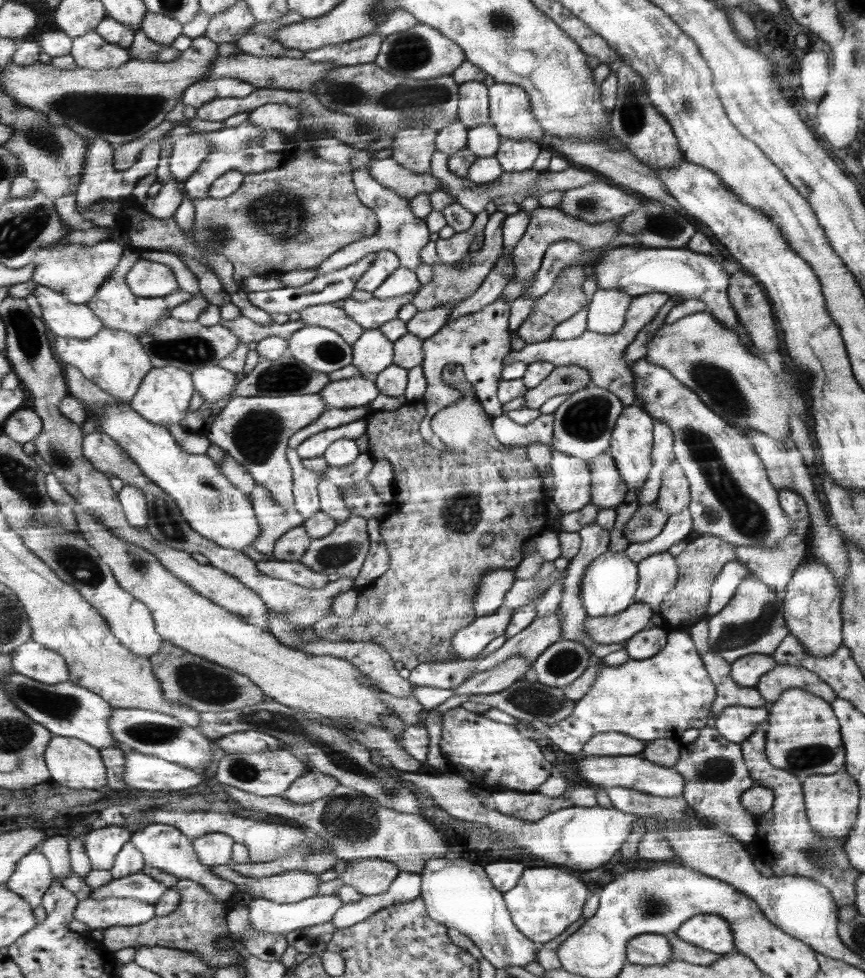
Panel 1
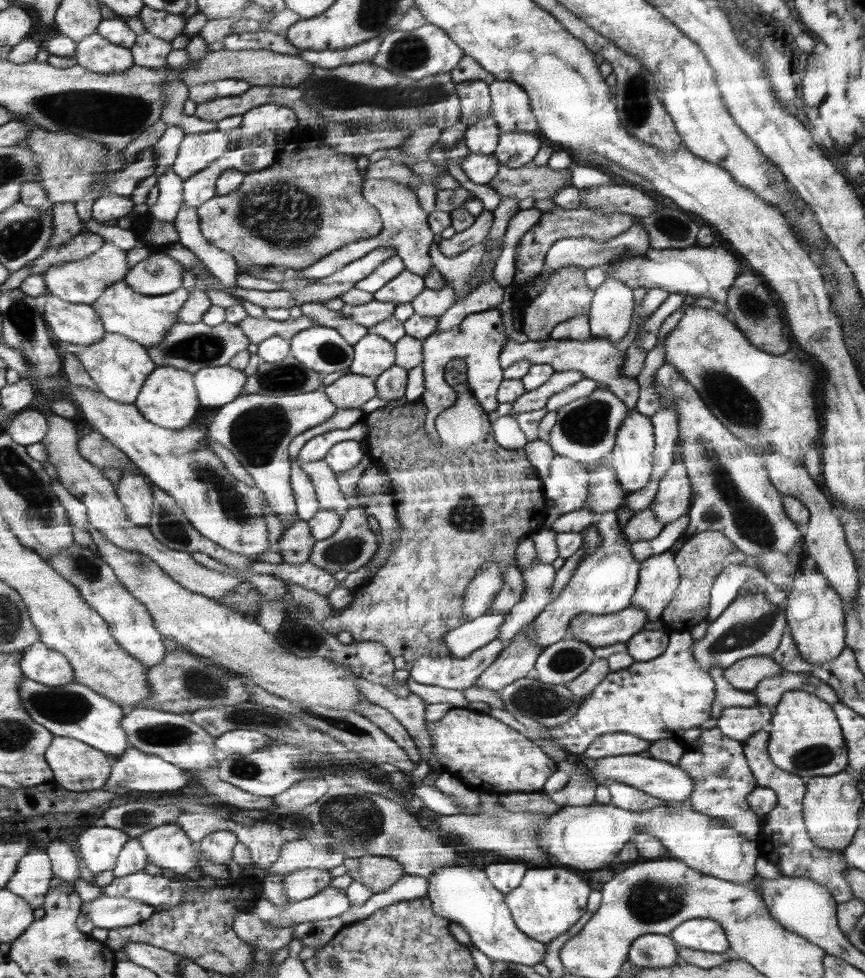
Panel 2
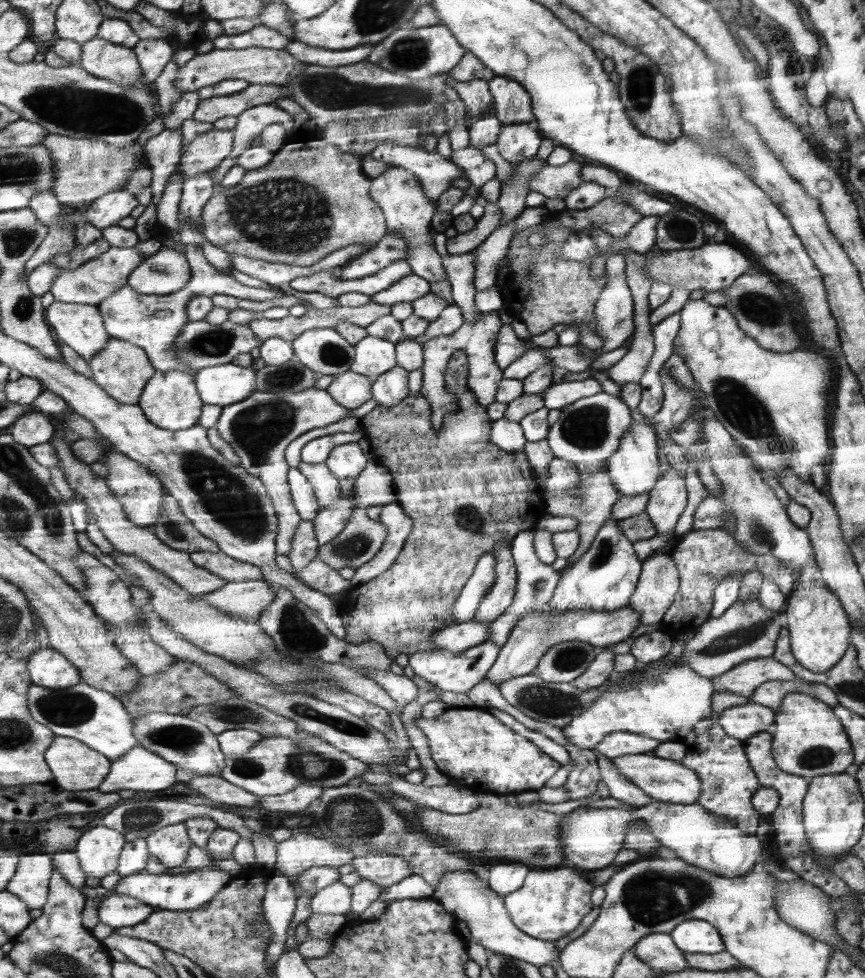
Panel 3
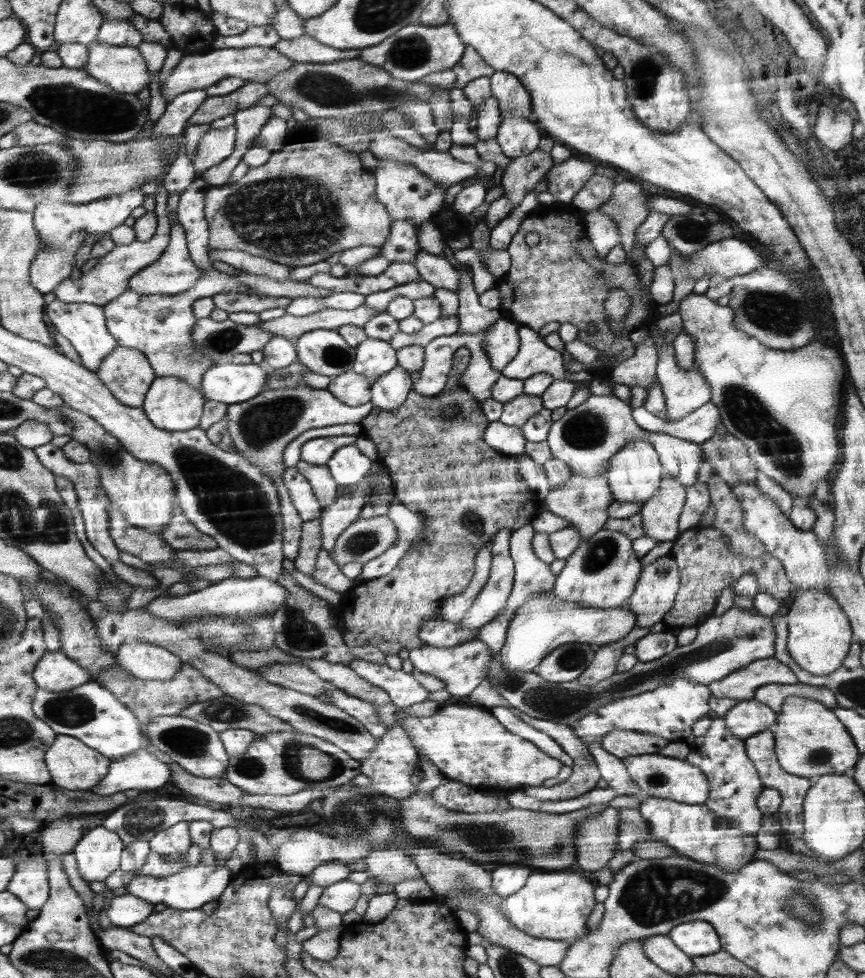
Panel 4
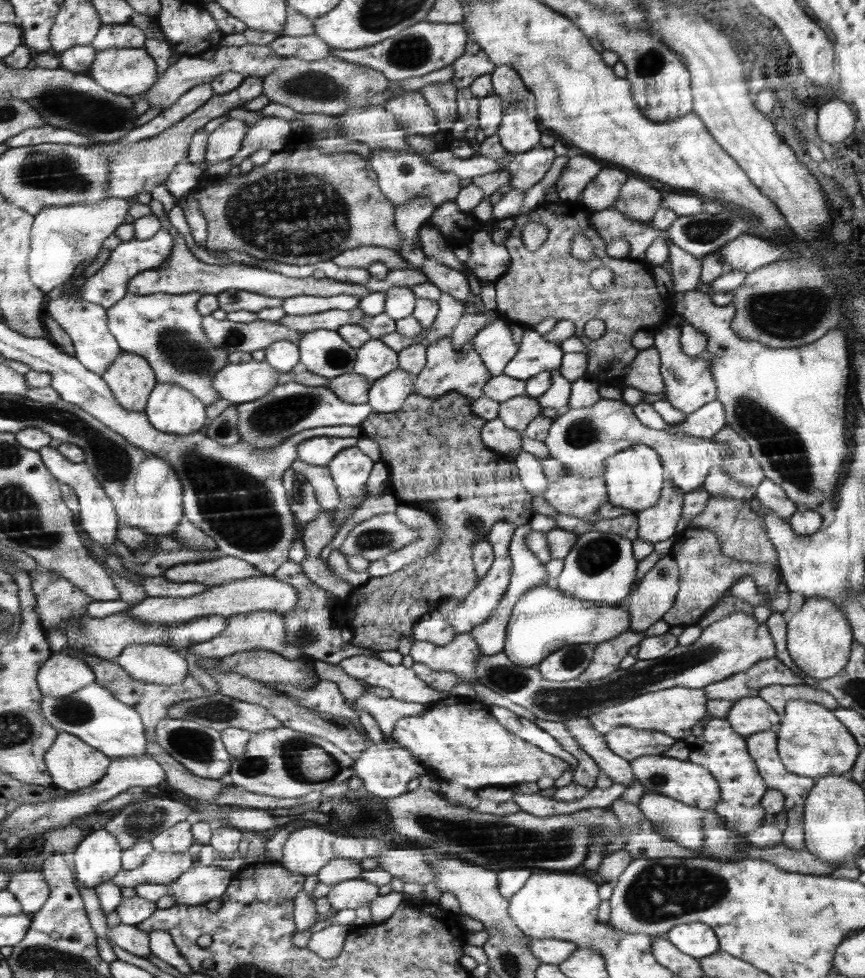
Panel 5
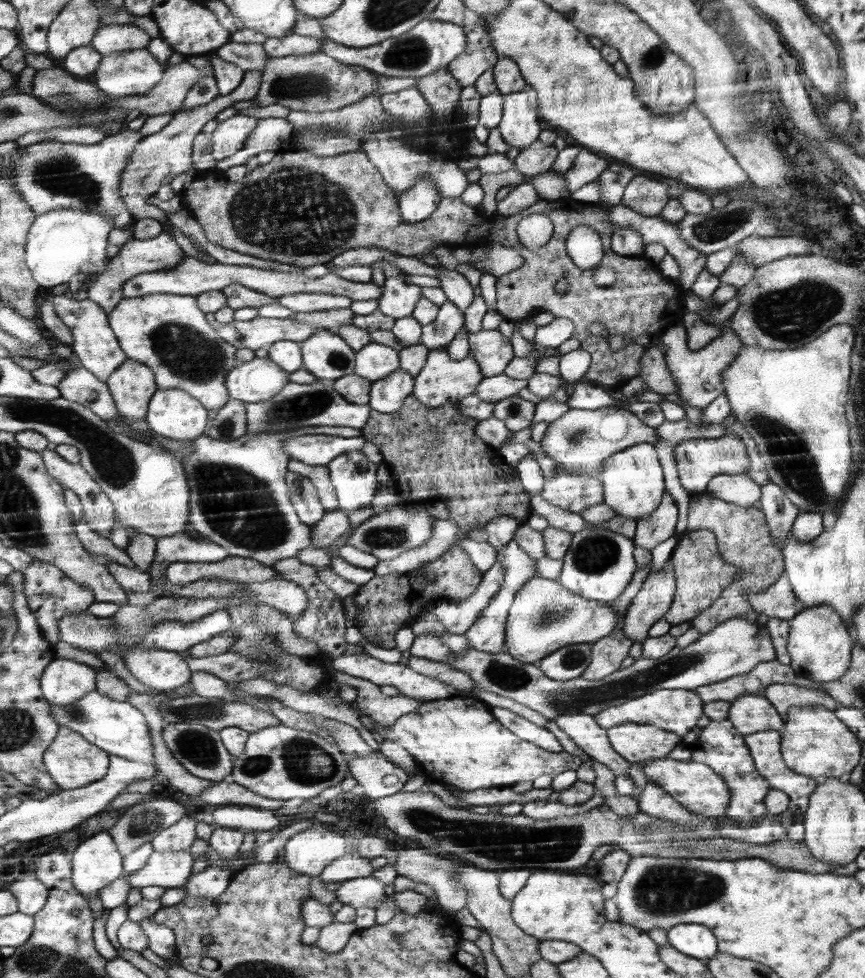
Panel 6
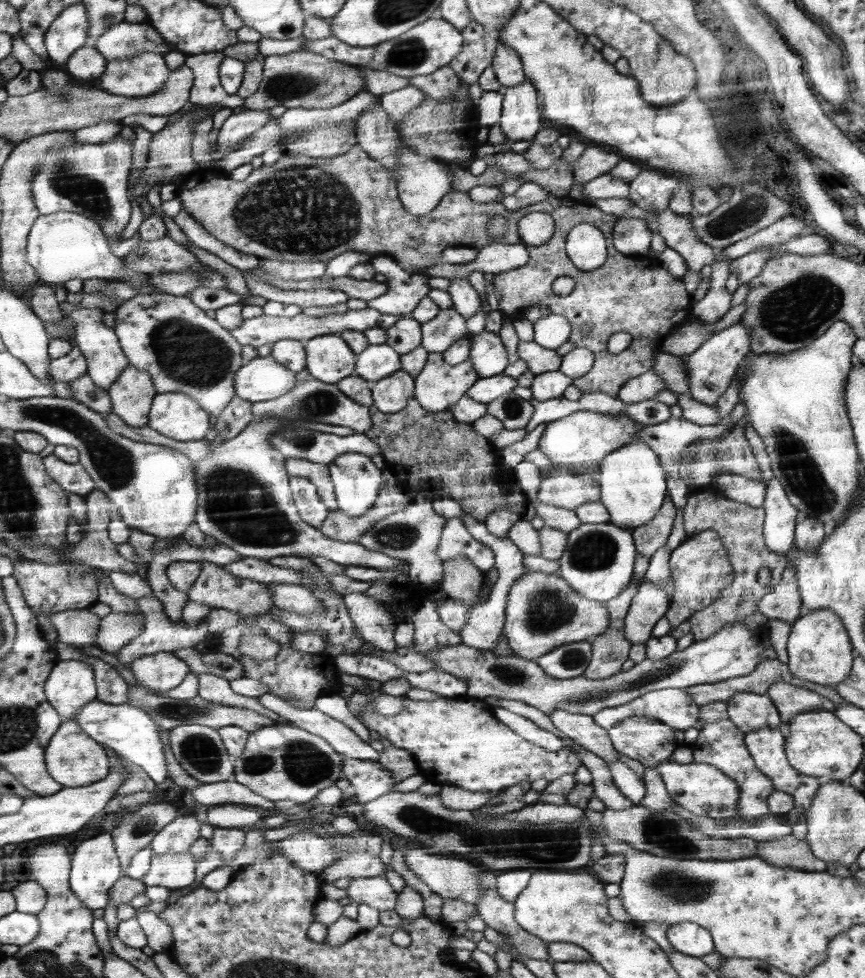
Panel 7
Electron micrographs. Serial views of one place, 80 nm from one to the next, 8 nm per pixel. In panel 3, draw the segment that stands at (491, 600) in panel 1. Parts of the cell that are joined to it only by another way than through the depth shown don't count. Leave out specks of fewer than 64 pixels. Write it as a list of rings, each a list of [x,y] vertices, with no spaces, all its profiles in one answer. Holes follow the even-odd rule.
[[[482,555],[476,569],[473,571],[473,577],[469,579],[461,595],[454,602],[452,609],[454,622],[469,622],[474,619],[482,599],[486,597],[486,594],[494,585],[494,581],[496,581],[494,564],[496,564],[494,555]]]

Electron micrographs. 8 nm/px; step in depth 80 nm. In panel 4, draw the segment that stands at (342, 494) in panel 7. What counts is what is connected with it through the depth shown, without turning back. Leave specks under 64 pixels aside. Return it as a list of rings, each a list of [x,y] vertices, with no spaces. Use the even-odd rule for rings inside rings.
[[[356,444],[343,446],[338,454],[333,455],[334,458],[325,465],[332,471],[332,477],[341,491],[364,479],[373,461]]]

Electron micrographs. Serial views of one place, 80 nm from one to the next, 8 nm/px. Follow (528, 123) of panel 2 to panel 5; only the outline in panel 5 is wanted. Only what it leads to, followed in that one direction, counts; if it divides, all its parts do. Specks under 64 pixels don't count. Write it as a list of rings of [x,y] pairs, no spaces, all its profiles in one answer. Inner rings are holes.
[[[505,64],[496,66],[491,72],[491,79],[493,80],[493,93],[502,99],[504,113],[514,103],[528,97],[529,90],[525,86],[524,80],[512,66],[506,66]]]

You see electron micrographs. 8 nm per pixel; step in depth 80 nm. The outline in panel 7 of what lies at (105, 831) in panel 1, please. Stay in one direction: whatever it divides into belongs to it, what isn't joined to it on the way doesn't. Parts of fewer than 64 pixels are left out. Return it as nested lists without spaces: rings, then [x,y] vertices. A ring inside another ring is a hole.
[[[111,832],[96,834],[84,841],[73,854],[73,873],[71,885],[74,892],[97,913],[110,910],[110,890],[114,883],[121,877],[121,861],[118,858],[114,836]]]

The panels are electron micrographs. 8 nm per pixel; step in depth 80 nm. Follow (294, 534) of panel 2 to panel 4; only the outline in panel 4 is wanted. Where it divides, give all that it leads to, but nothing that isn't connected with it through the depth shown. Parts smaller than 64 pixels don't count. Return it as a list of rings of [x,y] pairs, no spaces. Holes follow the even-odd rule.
[[[319,518],[304,521],[301,528],[298,558],[293,562],[298,571],[312,578],[316,574],[316,562],[321,549],[321,534]]]

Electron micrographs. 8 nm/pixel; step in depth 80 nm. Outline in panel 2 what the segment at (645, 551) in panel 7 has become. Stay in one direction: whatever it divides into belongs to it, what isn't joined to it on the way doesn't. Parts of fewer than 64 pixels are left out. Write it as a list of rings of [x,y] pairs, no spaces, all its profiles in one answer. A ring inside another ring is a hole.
[[[676,459],[660,479],[653,503],[649,506],[664,525],[673,523],[689,511],[692,490],[682,460]]]

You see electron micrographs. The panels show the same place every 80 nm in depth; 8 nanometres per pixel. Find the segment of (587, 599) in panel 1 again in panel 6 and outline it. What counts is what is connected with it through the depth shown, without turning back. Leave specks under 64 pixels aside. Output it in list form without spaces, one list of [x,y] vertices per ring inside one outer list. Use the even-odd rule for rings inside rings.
[[[589,526],[572,536],[562,559],[562,571],[556,579],[558,583],[569,592],[602,604],[610,604],[621,597],[637,573],[637,559],[634,555],[636,543],[633,539],[603,526]]]

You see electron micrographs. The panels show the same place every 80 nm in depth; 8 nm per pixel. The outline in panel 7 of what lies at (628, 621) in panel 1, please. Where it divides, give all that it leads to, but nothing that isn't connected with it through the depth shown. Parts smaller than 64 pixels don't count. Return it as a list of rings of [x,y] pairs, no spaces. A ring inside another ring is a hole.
[[[527,572],[522,578],[518,578],[508,593],[505,613],[503,634],[509,640],[513,654],[531,661],[556,649],[557,646],[592,640],[605,633],[612,624],[608,608],[604,604],[582,597],[558,573]]]

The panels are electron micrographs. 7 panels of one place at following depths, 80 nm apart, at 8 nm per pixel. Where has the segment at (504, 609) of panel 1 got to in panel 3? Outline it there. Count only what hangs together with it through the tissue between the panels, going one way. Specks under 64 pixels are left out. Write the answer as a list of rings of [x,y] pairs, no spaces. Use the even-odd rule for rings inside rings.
[[[469,622],[457,623],[445,627],[434,633],[432,640],[440,648],[446,649],[454,654],[462,654],[468,648],[488,641],[488,622]]]

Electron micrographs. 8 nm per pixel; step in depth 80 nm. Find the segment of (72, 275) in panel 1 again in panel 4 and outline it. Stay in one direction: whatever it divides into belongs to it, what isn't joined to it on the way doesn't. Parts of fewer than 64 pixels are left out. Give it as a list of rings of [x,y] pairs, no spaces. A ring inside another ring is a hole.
[[[157,218],[158,228],[154,236],[146,242],[135,240],[132,244],[126,246],[114,247],[112,252],[102,257],[102,260],[87,273],[77,273],[68,277],[56,290],[57,298],[64,302],[86,302],[88,304],[99,304],[106,306],[110,304],[117,296],[120,296],[129,288],[130,276],[142,270],[146,265],[158,260],[162,251],[169,243],[171,235],[171,222],[169,218]]]

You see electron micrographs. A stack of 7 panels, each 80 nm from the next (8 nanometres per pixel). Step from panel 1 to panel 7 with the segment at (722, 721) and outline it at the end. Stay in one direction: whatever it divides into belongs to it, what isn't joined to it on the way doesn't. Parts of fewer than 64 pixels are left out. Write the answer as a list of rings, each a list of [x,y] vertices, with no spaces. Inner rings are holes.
[[[737,693],[727,704],[729,719],[745,733],[784,727],[784,721],[768,693]]]

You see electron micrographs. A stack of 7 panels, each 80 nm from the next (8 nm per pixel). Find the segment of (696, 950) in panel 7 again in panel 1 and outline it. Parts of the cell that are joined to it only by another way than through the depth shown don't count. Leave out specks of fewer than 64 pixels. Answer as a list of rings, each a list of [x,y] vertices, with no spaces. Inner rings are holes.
[[[715,914],[689,918],[676,933],[684,942],[723,956],[736,947],[732,926],[725,918]]]

